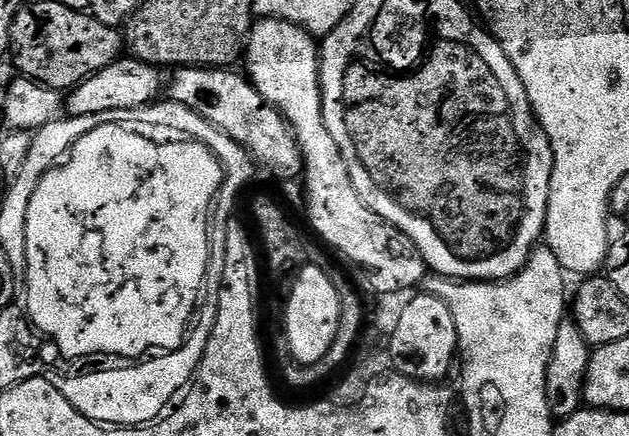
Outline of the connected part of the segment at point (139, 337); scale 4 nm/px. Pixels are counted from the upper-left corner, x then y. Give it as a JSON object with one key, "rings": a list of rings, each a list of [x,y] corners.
{"rings":[[[102,125],[93,131],[89,131],[79,142],[77,142],[77,144],[75,144],[74,147],[71,148],[69,156],[62,162],[62,164],[54,169],[50,169],[50,171],[39,180],[38,185],[35,186],[35,190],[33,191],[33,199],[27,205],[27,271],[25,274],[25,280],[27,280],[27,301],[25,300],[25,308],[28,317],[31,318],[32,325],[35,326],[40,334],[46,335],[46,333],[48,333],[48,335],[55,340],[55,345],[59,348],[59,353],[63,357],[115,356],[139,359],[150,351],[170,351],[172,349],[177,349],[185,340],[189,324],[194,316],[195,307],[199,302],[199,292],[203,286],[205,271],[209,267],[209,247],[211,246],[209,243],[209,231],[211,230],[211,214],[213,212],[215,198],[218,197],[219,189],[223,185],[223,164],[221,164],[218,158],[215,157],[215,152],[209,147],[205,147],[200,141],[179,139],[181,141],[167,141],[162,145],[161,142],[150,141],[149,138],[142,137],[139,133],[142,132],[132,131],[126,125]]]}

